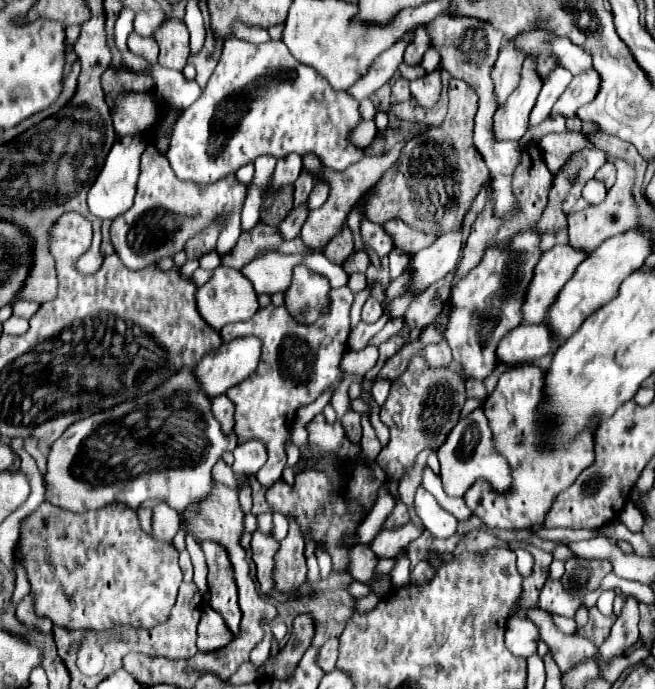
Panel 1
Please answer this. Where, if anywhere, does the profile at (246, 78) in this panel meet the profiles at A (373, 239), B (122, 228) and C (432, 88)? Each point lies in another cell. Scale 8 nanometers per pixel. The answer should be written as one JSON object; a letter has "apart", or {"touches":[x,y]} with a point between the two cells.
{"A":"apart","B":{"touches":[191,180]},"C":"apart"}

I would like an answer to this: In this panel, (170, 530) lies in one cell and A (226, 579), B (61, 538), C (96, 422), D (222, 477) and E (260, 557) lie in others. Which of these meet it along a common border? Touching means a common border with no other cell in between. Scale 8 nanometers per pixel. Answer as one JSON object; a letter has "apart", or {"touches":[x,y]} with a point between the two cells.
{"A":"apart","B":{"touches":[160,540]},"C":{"touches":[169,505]},"D":"apart","E":"apart"}

